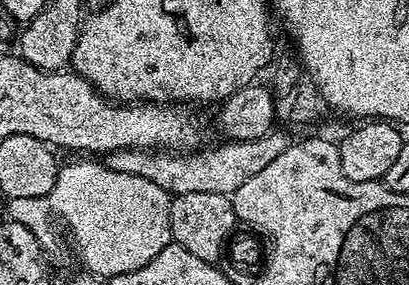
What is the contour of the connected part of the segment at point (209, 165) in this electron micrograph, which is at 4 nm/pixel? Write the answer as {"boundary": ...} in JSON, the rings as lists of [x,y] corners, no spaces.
{"boundary":[[[281,127],[274,128],[254,141],[225,141],[214,149],[200,148],[198,151],[154,151],[152,149],[120,149],[104,154],[103,163],[111,171],[123,171],[127,175],[139,175],[151,183],[159,183],[163,191],[173,197],[191,195],[195,191],[232,195],[247,183],[263,167],[272,161],[291,143],[291,137]]]}

